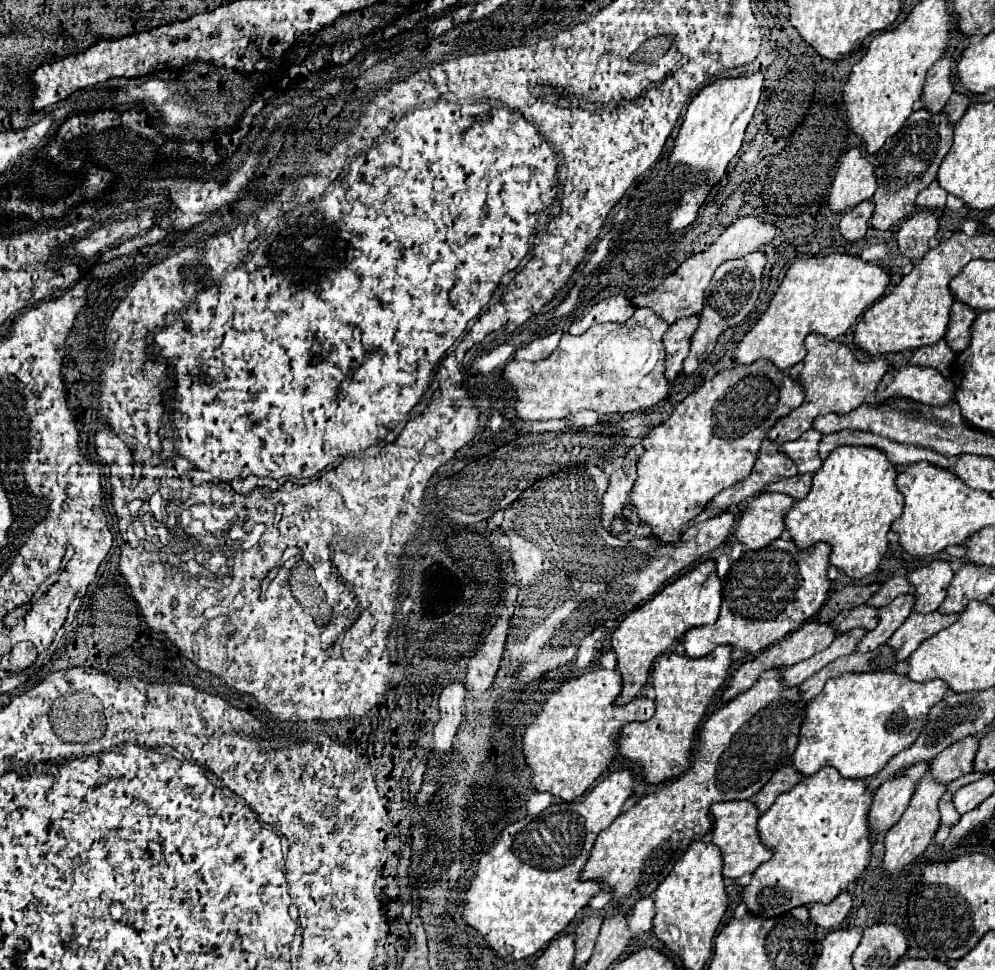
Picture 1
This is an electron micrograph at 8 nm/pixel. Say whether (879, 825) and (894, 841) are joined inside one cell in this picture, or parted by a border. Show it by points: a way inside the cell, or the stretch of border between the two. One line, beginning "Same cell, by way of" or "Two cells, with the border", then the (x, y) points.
Two cells, with the border (885, 834), (893, 825), (896, 825), (901, 820), (903, 813), (909, 806), (911, 797), (915, 794), (918, 782), (929, 771)

